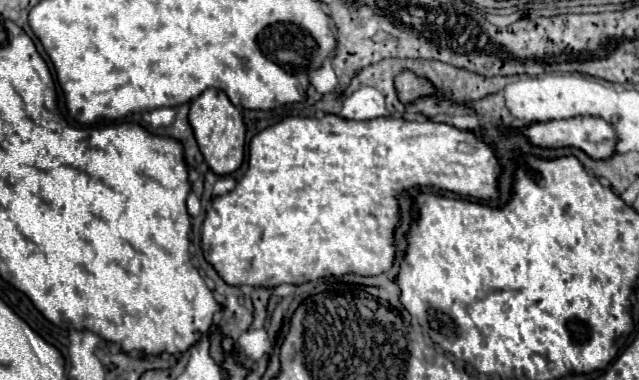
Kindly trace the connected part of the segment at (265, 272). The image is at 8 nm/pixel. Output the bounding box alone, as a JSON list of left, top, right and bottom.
[202,114,502,286]

